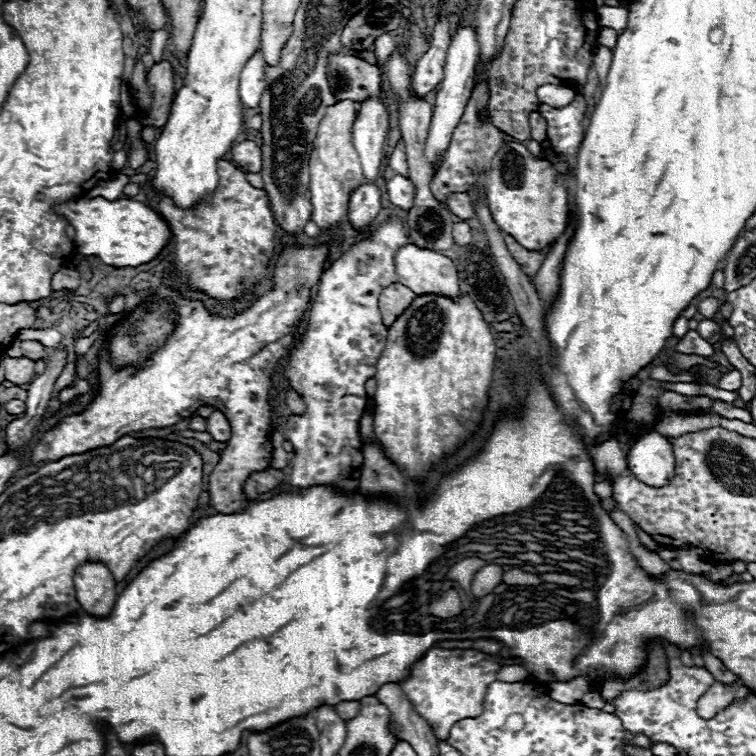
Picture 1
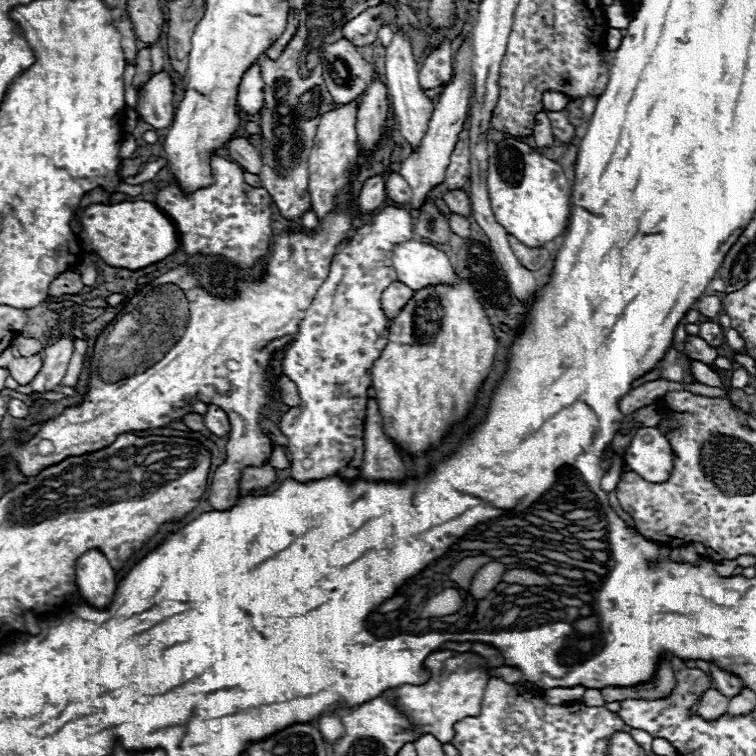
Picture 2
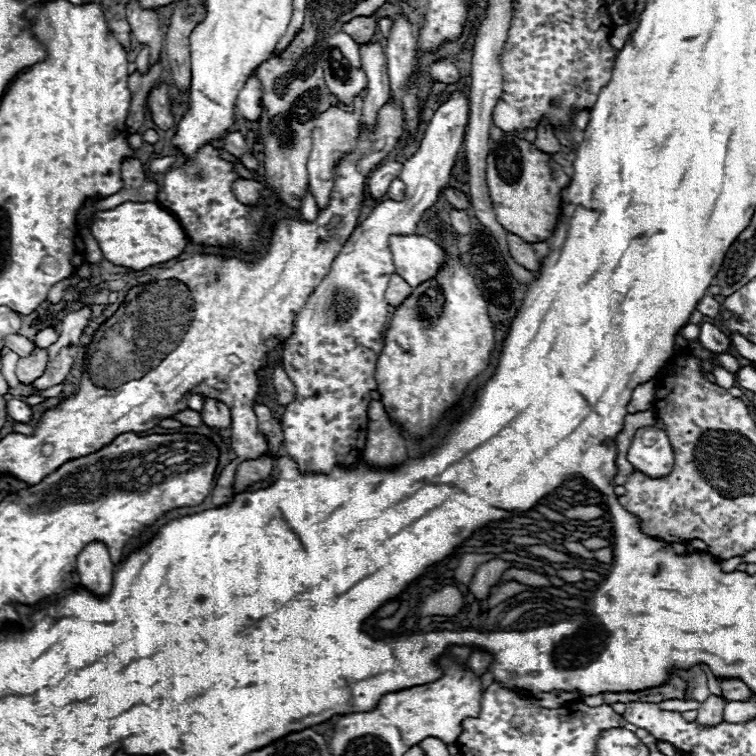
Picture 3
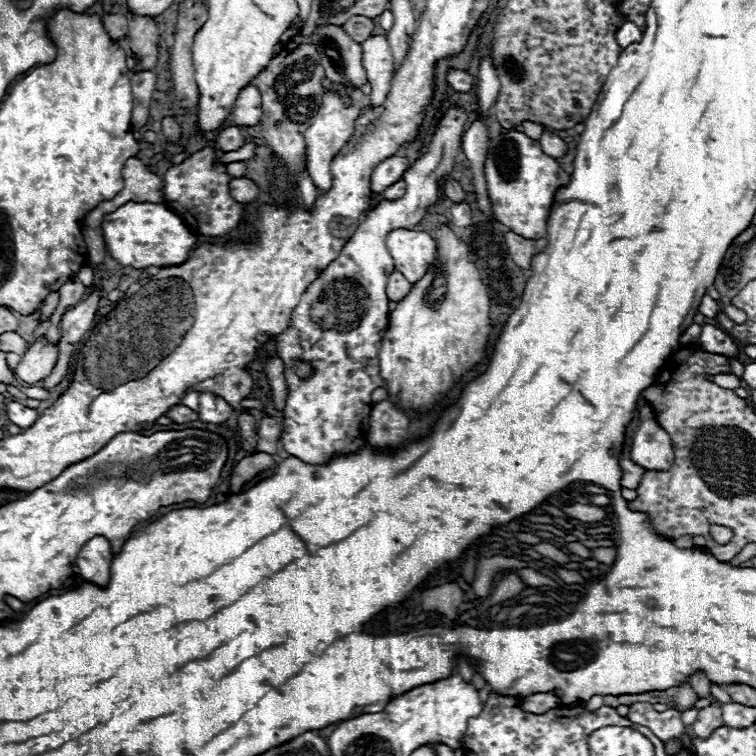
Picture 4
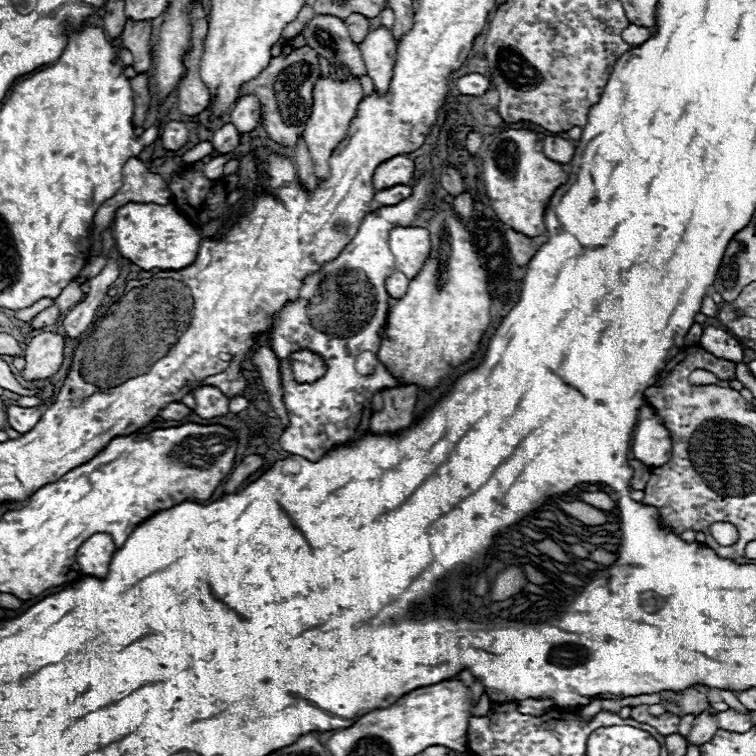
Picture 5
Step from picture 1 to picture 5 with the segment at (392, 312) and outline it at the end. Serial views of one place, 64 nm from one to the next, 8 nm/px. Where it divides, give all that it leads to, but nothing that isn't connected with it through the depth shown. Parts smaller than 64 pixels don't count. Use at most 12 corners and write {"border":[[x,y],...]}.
{"border":[[402,272],[388,276],[386,288],[392,298],[402,298],[408,278]]}

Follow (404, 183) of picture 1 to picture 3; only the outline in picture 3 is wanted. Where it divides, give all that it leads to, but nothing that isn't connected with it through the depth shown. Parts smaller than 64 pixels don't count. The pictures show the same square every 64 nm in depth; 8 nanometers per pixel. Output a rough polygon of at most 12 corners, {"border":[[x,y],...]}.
{"border":[[400,178],[392,180],[386,192],[390,200],[404,198],[404,182]]}

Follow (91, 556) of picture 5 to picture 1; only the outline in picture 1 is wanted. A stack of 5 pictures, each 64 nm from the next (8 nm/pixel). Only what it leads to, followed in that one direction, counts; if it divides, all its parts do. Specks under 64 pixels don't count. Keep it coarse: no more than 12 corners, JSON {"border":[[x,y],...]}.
{"border":[[102,562],[74,574],[76,600],[92,616],[108,616],[116,582]]}

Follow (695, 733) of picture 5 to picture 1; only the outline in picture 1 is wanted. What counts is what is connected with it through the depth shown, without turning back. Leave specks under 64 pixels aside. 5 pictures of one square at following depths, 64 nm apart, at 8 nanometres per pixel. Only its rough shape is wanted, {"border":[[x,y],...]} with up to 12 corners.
{"border":[[740,680],[734,686],[712,688],[698,700],[698,716],[714,718],[732,702]]}

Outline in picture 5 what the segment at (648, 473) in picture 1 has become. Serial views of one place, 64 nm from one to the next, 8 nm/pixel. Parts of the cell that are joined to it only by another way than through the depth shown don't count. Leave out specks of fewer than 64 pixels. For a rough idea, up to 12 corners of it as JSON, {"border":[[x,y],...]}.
{"border":[[648,404],[638,414],[632,454],[646,466],[672,456],[670,432]]}

